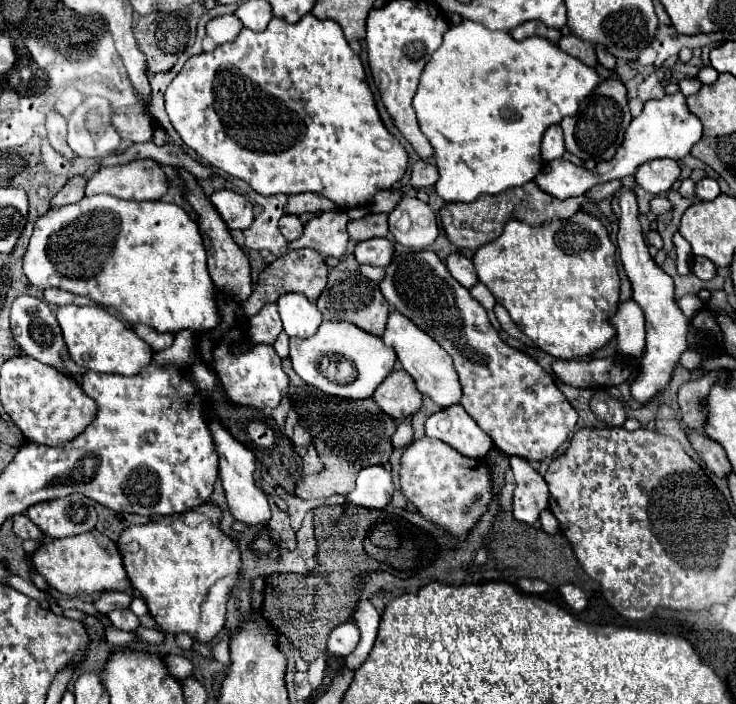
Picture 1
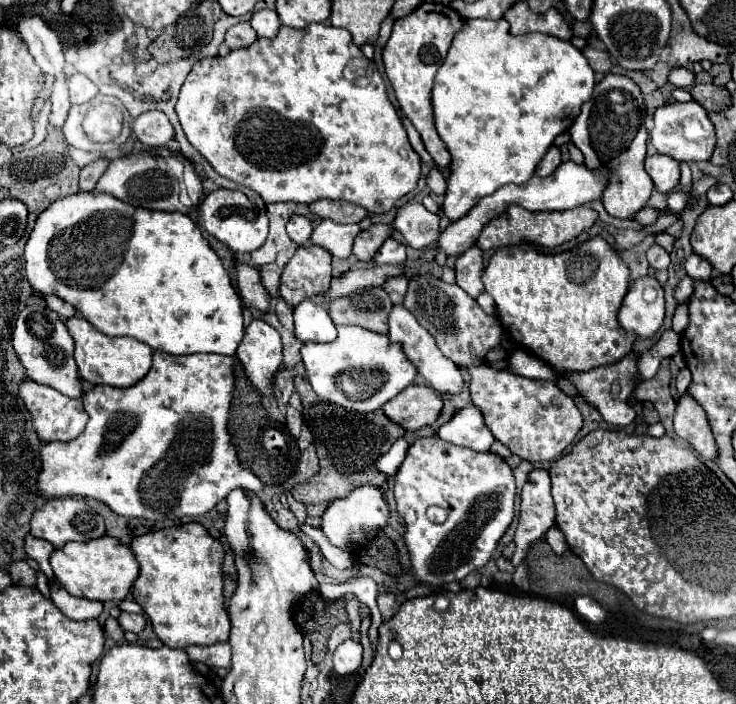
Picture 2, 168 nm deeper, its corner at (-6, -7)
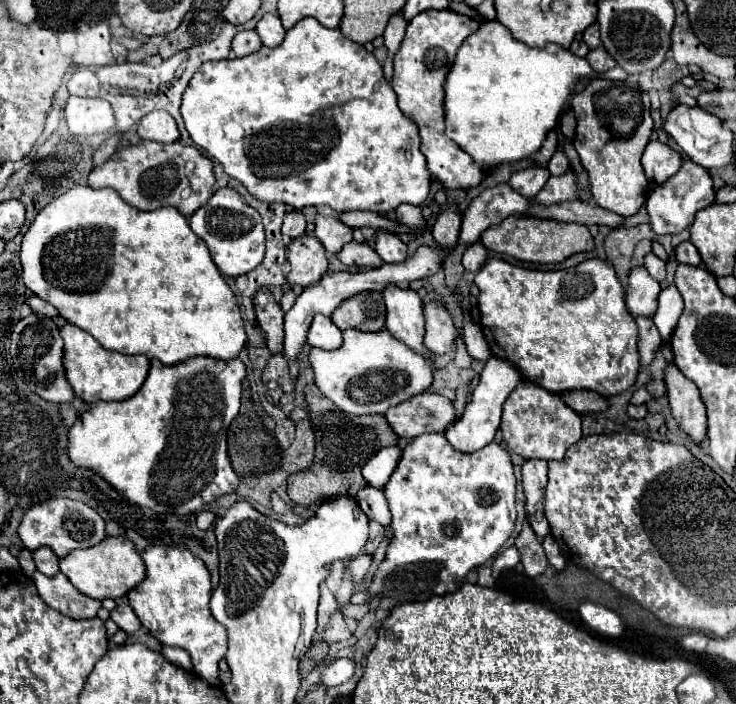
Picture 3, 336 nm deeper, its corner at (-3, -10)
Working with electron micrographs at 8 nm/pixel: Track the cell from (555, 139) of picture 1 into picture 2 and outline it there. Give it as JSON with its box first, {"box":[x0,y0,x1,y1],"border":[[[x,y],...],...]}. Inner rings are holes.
{"box":[536,147,560,177],"border":[[[550,147],[550,151],[548,151],[548,155],[544,155],[544,159],[538,163],[538,167],[536,167],[536,175],[538,177],[546,177],[546,175],[552,175],[554,173],[554,169],[560,165],[560,151],[558,151],[558,147]]]}

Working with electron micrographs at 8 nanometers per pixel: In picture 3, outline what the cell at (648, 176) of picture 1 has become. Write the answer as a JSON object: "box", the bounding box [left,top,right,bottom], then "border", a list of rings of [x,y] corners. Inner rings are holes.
{"box":[641,142,683,184],"border":[[[649,142],[643,152],[641,164],[645,168],[649,182],[659,184],[659,182],[667,182],[673,174],[677,174],[683,162],[681,162],[681,156],[669,146],[661,142]]]}

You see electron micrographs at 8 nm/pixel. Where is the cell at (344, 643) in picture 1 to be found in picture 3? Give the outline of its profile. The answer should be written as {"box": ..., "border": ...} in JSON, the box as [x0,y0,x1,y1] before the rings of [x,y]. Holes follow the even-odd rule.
{"box":[321,658,355,686],"border":[[[335,658],[333,662],[329,662],[321,674],[321,680],[325,686],[339,686],[343,682],[347,682],[351,676],[355,674],[355,660],[353,658]]]}

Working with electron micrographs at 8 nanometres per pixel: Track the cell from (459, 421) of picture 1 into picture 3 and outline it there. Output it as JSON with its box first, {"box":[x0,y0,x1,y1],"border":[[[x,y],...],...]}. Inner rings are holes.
{"box":[445,354,523,452],"border":[[[491,354],[491,358],[487,360],[487,364],[481,372],[479,384],[473,390],[471,402],[467,402],[467,406],[465,406],[463,416],[457,418],[445,430],[445,438],[449,440],[449,444],[459,452],[477,452],[477,450],[485,448],[489,442],[493,442],[493,436],[495,436],[495,432],[499,428],[499,420],[501,420],[501,406],[519,382],[523,382],[523,378],[521,378],[521,372],[517,370],[517,366],[513,366],[511,362],[505,362],[505,360],[499,360],[497,356]]]}

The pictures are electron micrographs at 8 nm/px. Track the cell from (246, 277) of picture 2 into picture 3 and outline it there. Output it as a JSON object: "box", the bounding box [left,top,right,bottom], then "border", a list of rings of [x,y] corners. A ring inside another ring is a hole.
{"box":[253,290,283,354],"border":[[[257,290],[253,296],[257,326],[265,332],[269,350],[273,354],[283,350],[283,312],[269,290]]]}

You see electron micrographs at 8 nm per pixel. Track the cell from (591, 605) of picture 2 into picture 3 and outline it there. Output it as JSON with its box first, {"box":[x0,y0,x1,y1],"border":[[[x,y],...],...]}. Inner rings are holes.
{"box":[579,602,623,638],"border":[[[585,602],[585,604],[579,606],[579,614],[591,630],[595,630],[603,636],[613,636],[615,638],[615,636],[621,636],[621,632],[623,632],[621,618],[605,606]]]}

